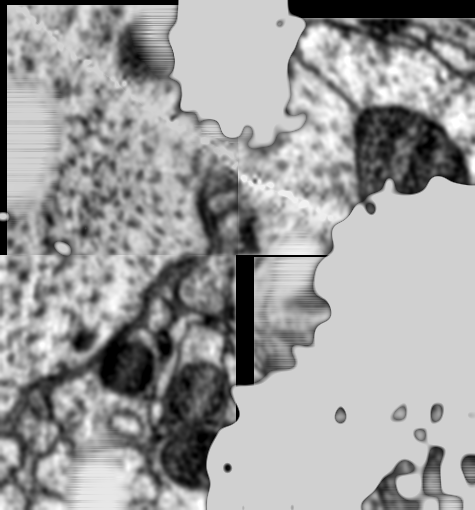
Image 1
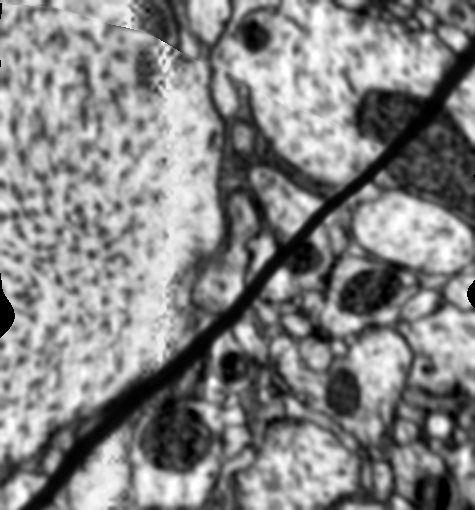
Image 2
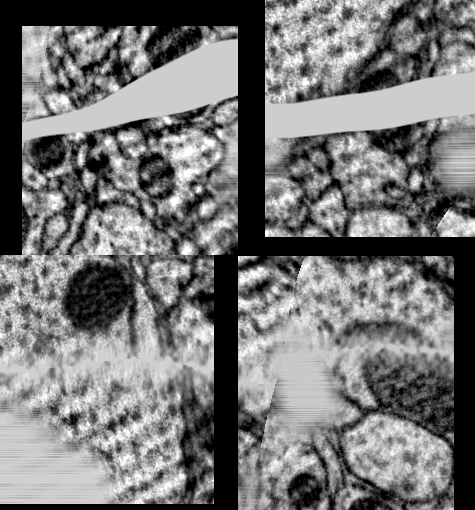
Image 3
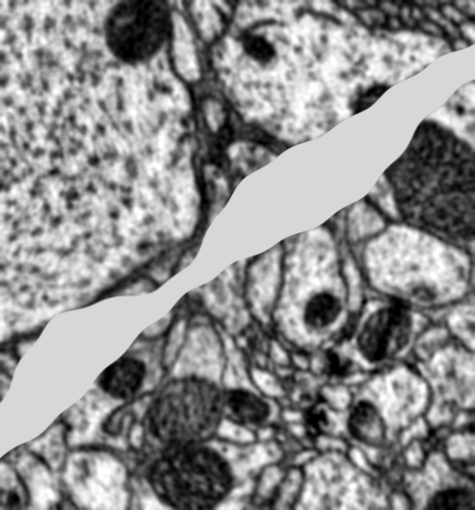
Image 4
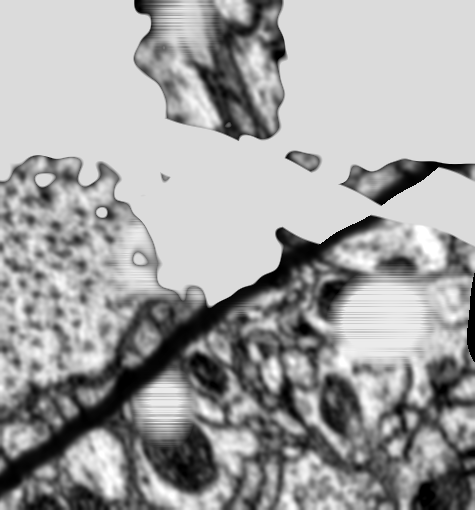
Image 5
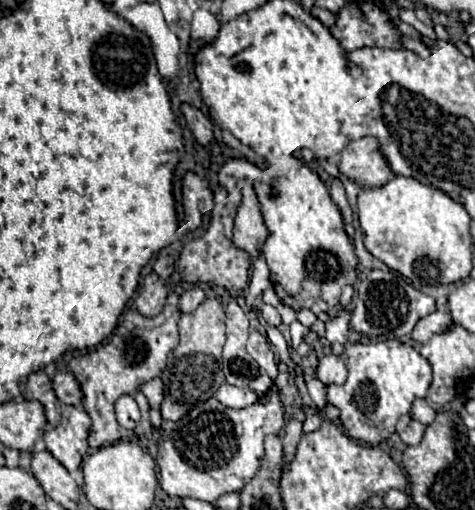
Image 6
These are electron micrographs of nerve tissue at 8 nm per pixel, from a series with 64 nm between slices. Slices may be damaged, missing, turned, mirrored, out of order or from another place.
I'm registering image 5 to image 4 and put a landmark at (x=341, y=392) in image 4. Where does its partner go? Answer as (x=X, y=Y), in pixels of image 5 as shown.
(x=302, y=360)

